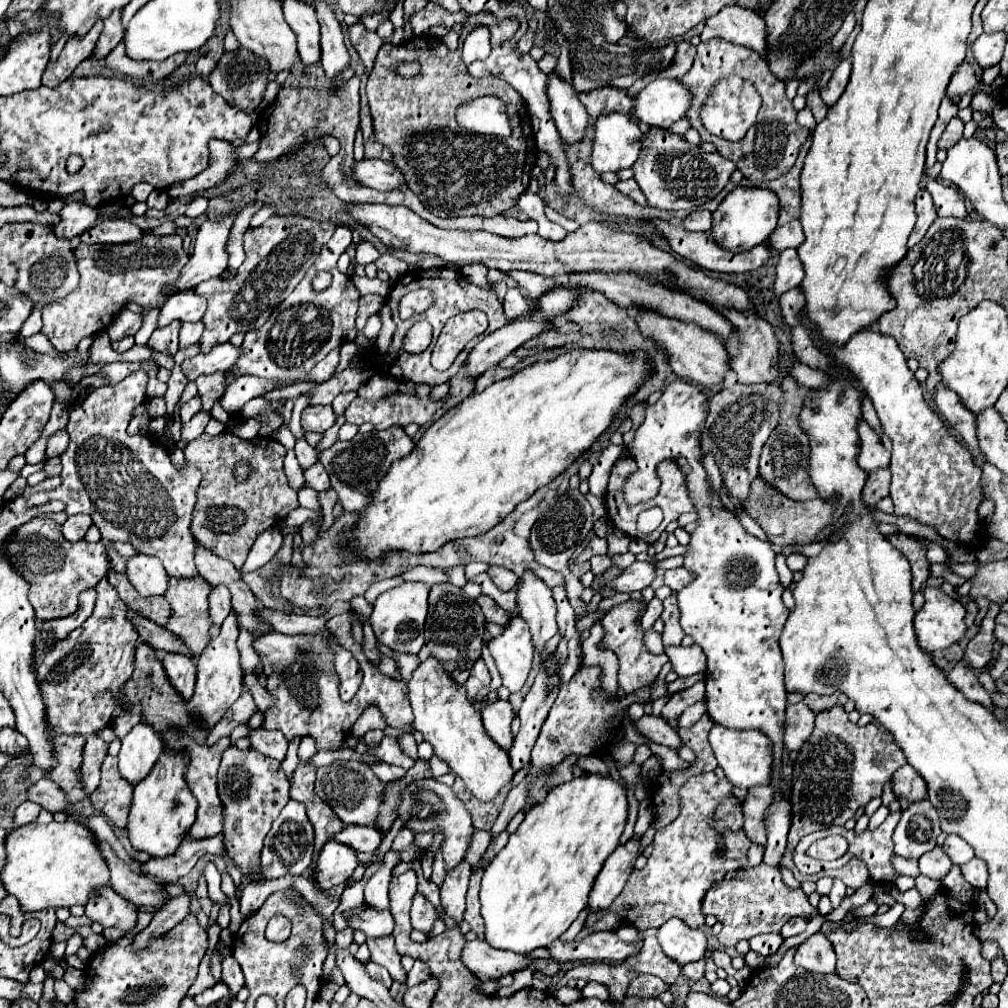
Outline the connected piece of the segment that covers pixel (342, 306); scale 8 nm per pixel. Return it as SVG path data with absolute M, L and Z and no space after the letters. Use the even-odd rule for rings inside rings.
M337 227L331 241L321 249L317 261L295 287L295 291L271 313L271 317L259 331L251 331L245 335L245 355L237 363L239 373L251 373L255 377L287 385L299 383L301 379L307 379L315 363L325 359L337 345L343 345L347 333L355 327L357 301L361 297L353 281L337 269L337 259L345 253L351 241L351 231L347 227ZM319 271L329 271L333 275L333 283L325 291L311 291L311 279Z

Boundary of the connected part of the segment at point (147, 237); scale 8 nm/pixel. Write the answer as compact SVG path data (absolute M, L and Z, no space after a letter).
M143 233L135 243L121 243L115 247L91 247L81 243L75 249L75 257L81 273L79 287L65 299L43 307L41 333L45 333L53 347L63 353L75 351L83 337L105 331L115 321L115 315L131 301L141 307L163 307L169 297L167 293L171 293L171 287L179 281L181 269L189 261L177 233L163 237Z

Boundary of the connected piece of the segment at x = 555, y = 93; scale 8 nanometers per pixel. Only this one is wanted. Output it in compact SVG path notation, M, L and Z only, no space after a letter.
M557 73L547 75L547 99L551 107L551 117L557 125L559 135L567 143L575 143L583 137L583 131L589 123L589 115L579 103L575 87L561 79Z

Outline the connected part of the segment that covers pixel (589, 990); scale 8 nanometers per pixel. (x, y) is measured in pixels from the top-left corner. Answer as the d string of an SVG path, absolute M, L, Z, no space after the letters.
M589 981L589 983L581 989L581 993L583 993L583 997L597 997L597 999L601 999L601 1001L609 1001L609 991L607 991L607 987L601 985L601 983L597 983L597 981Z

